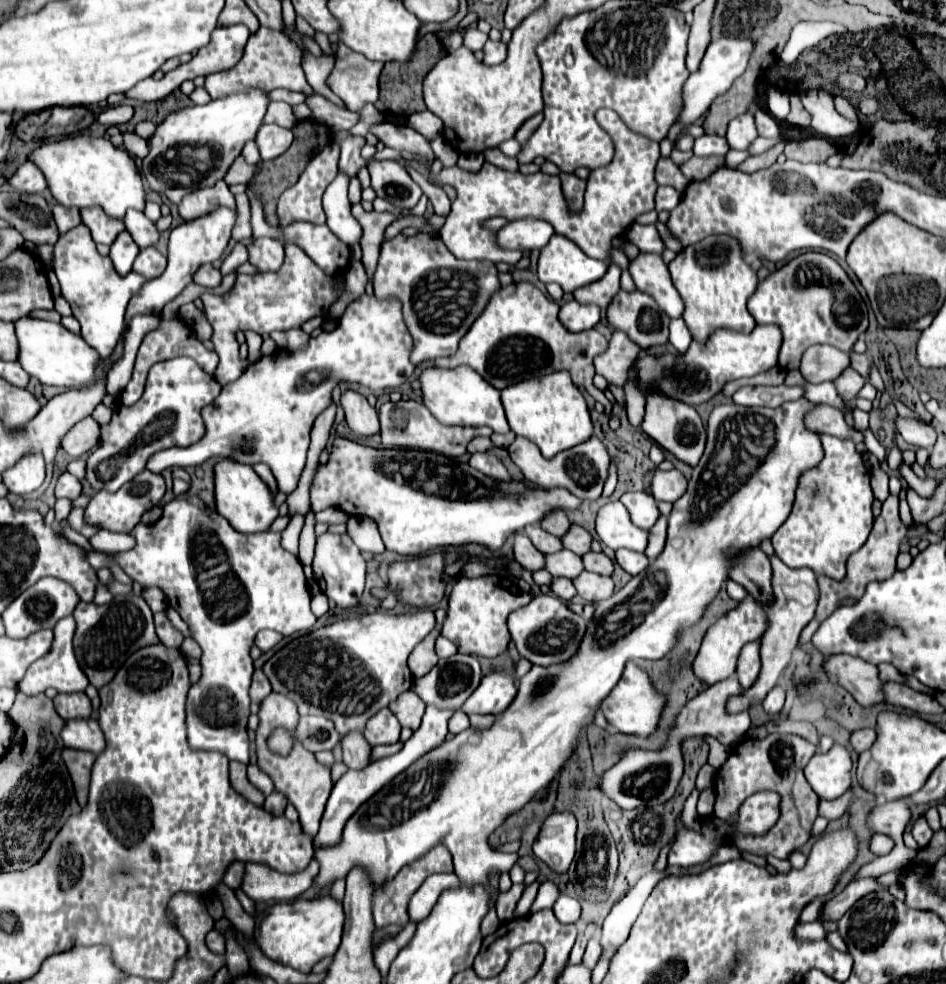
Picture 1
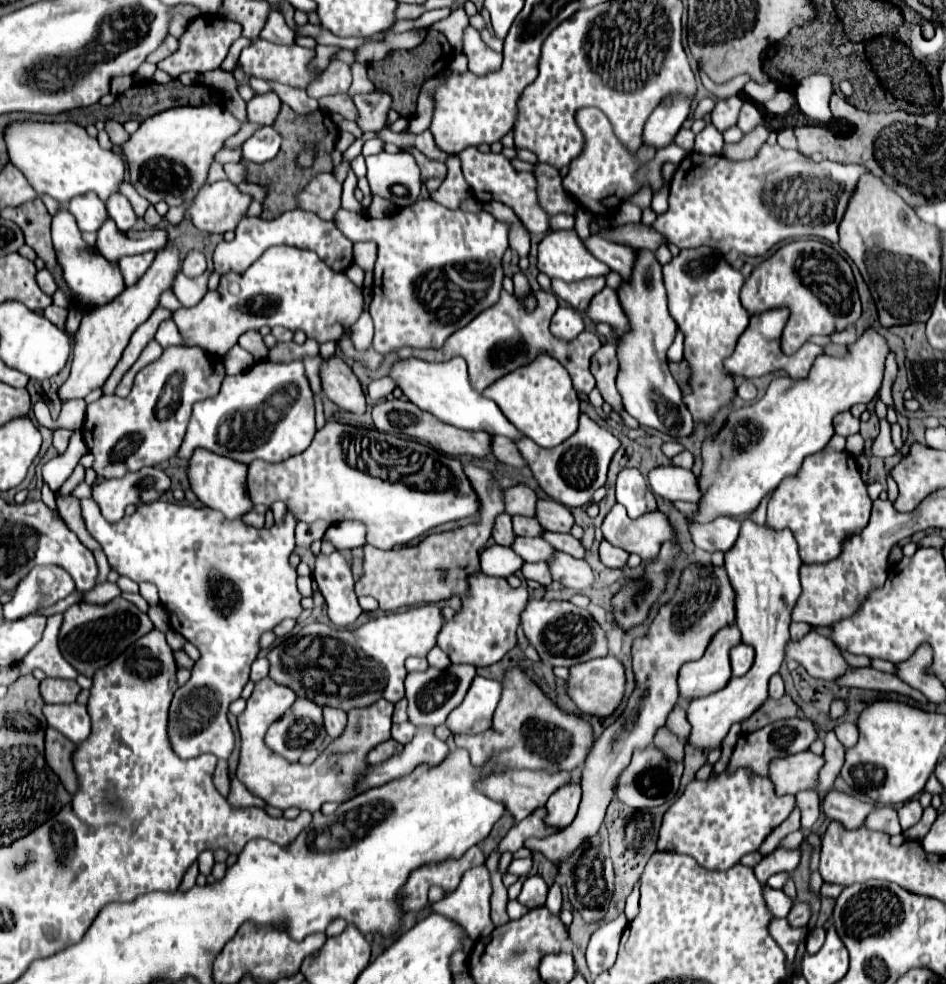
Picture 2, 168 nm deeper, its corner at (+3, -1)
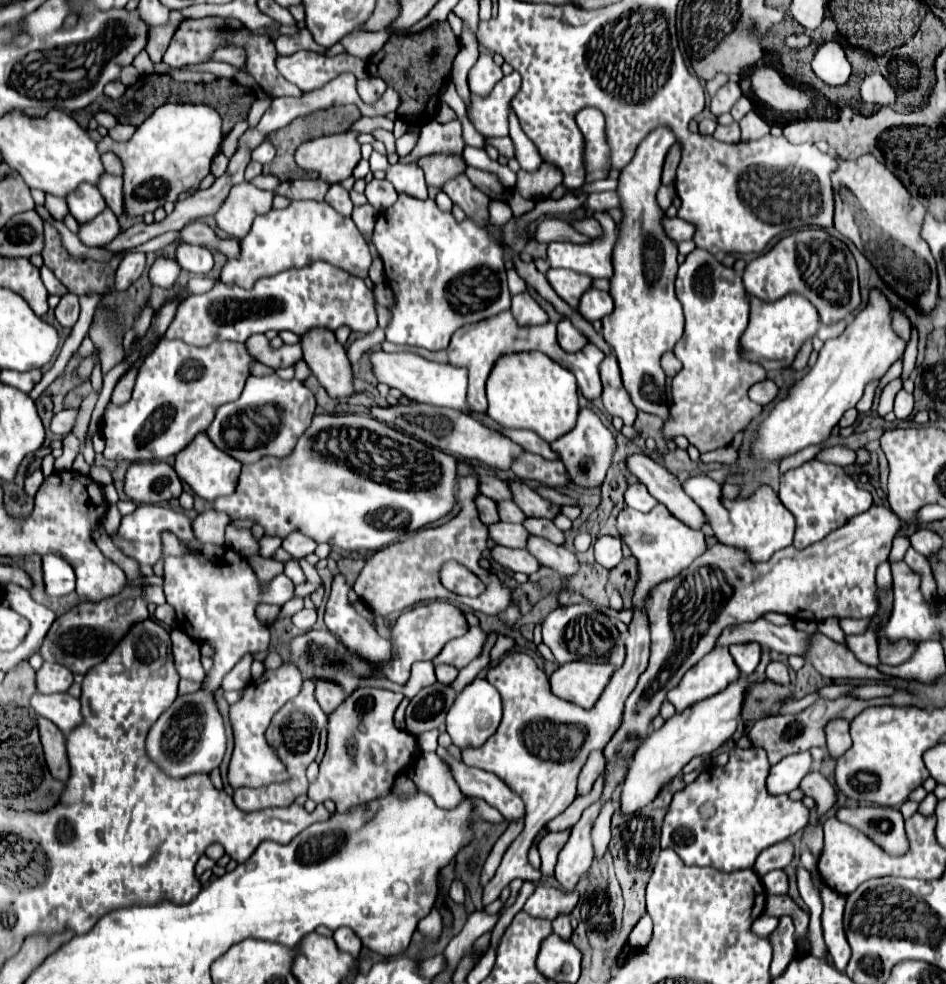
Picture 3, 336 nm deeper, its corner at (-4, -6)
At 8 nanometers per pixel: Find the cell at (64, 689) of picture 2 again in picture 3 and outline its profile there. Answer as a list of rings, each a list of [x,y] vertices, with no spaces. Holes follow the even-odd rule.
[[[44,662],[44,666],[36,672],[36,686],[40,694],[64,694],[72,684],[72,672],[62,664]]]

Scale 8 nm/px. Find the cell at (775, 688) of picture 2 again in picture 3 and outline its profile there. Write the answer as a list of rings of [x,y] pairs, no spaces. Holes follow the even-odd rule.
[[[770,662],[770,666],[766,668],[766,676],[768,680],[772,680],[774,684],[782,684],[788,686],[790,678],[788,678],[788,666],[782,662]]]

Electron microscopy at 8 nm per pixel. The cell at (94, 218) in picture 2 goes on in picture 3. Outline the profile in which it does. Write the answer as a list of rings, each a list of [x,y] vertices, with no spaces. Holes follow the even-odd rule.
[[[82,186],[82,190],[74,190],[74,194],[66,198],[66,202],[68,202],[70,214],[78,220],[78,224],[86,224],[94,220],[106,208],[106,202],[100,190],[94,186]]]

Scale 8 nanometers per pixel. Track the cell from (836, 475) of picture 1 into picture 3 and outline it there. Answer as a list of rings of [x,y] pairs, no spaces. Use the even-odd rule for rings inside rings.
[[[810,460],[800,468],[788,470],[780,480],[778,496],[796,518],[794,548],[798,550],[820,542],[832,530],[842,528],[850,518],[866,512],[872,506],[872,494],[868,490],[862,490],[842,466],[824,464],[820,460]]]

